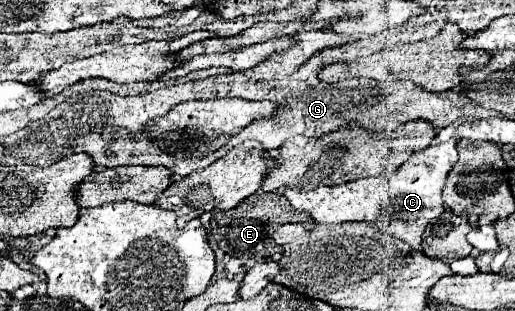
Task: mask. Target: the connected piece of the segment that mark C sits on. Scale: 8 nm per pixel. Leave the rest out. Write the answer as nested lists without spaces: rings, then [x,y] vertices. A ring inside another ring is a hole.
[[[448,140],[448,142],[432,144],[412,154],[410,160],[406,160],[392,174],[378,174],[372,178],[362,178],[362,180],[342,184],[342,186],[320,186],[310,192],[286,188],[284,196],[296,210],[310,214],[316,224],[364,222],[372,230],[376,228],[380,238],[392,236],[392,238],[398,238],[400,242],[406,242],[410,248],[420,250],[422,234],[428,222],[432,218],[440,218],[440,214],[444,212],[442,190],[446,184],[446,176],[456,162],[458,162],[456,140]]]

